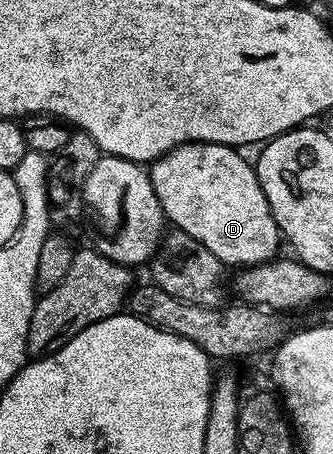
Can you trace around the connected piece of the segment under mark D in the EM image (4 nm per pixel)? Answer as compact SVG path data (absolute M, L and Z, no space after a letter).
M210 141L190 143L164 153L152 162L148 170L168 224L174 230L191 235L191 239L207 247L207 251L211 251L211 255L219 258L226 267L262 265L264 261L274 260L278 256L277 248L283 245L281 230L277 227L277 220L273 217L269 201L259 183L256 168L250 158L248 161L241 153L244 152L231 145L216 145Z

